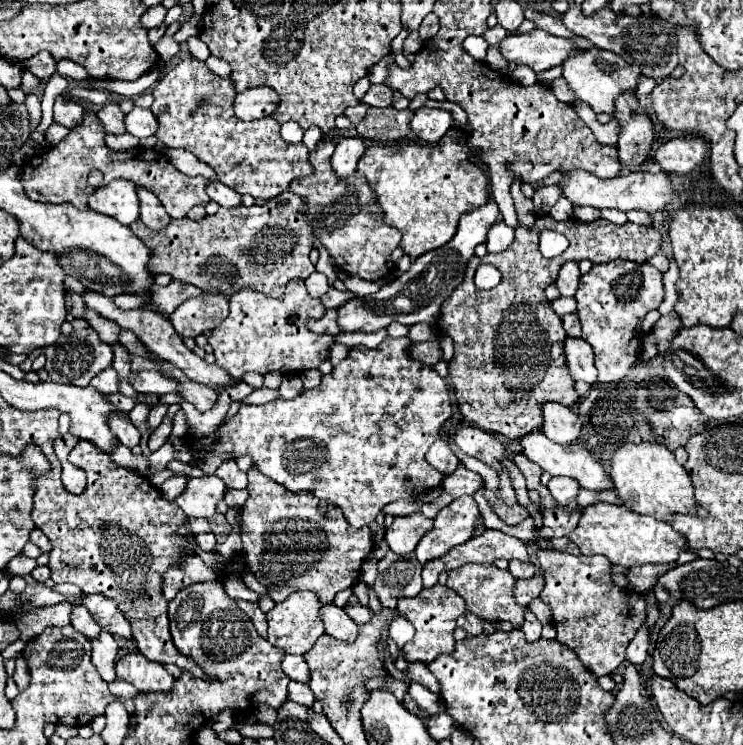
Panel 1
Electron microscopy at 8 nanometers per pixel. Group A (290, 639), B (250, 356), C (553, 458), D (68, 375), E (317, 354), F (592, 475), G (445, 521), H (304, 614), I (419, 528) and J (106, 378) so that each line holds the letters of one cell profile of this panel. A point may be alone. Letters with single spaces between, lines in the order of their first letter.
A H
B E
C F
D
G
I
J

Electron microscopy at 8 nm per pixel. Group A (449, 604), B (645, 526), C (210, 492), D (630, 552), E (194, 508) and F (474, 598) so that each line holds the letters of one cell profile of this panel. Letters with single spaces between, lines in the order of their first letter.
A
B D
C E
F

